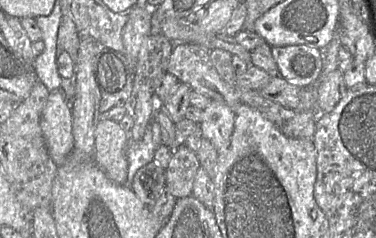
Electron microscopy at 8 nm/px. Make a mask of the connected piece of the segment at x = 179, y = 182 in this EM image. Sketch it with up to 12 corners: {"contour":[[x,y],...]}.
{"contour":[[174,149],[165,169],[168,192],[192,195],[199,167],[195,152]]}

